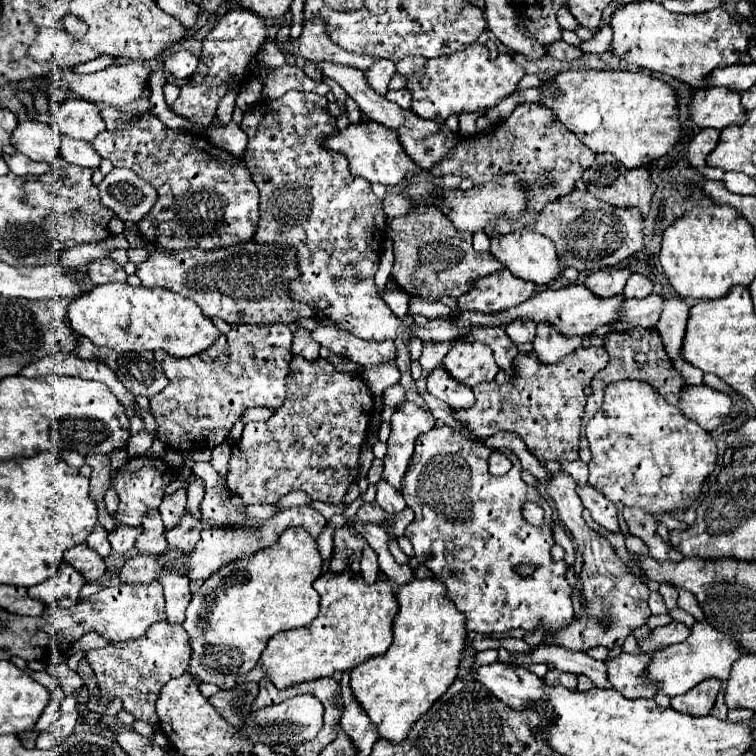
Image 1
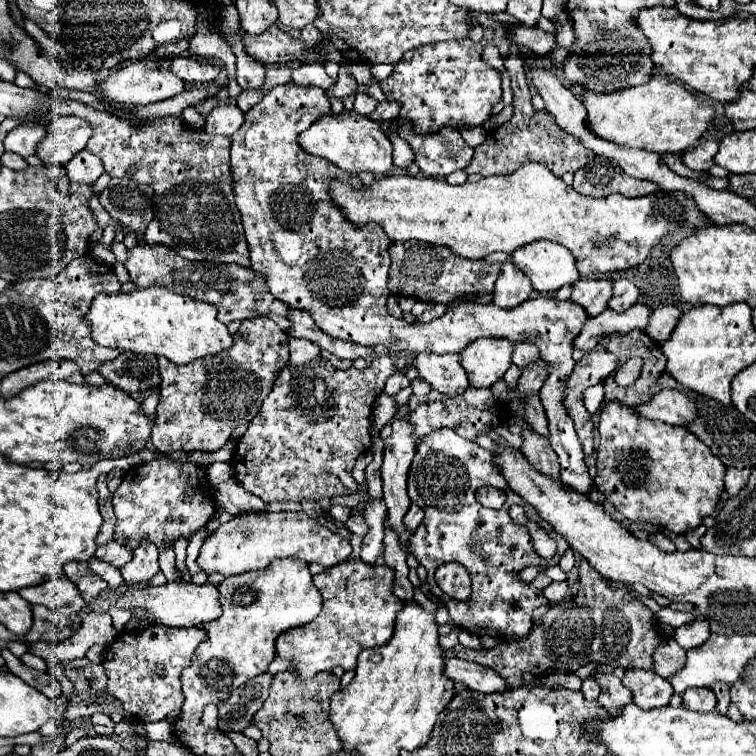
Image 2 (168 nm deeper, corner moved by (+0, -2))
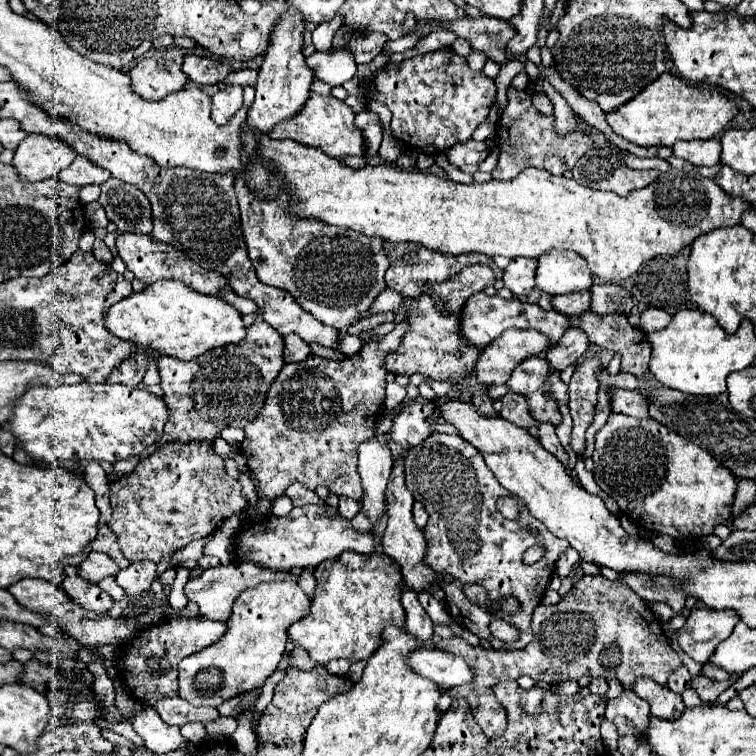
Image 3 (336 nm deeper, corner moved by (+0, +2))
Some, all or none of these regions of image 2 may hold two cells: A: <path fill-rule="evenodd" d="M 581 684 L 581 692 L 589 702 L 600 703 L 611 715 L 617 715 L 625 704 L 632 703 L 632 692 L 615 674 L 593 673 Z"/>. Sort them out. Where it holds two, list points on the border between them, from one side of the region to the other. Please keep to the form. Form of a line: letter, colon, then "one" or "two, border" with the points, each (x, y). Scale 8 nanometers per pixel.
A: two, border (594, 677), (593, 679), (600, 689), (596, 701)

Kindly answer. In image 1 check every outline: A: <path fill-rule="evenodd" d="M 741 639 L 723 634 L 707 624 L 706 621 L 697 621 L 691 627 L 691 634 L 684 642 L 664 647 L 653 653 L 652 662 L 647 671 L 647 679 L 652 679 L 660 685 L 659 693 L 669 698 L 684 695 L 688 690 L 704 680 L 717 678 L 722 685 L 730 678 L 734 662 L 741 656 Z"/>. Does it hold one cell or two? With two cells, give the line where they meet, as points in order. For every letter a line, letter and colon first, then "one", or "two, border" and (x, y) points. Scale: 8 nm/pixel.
A: one

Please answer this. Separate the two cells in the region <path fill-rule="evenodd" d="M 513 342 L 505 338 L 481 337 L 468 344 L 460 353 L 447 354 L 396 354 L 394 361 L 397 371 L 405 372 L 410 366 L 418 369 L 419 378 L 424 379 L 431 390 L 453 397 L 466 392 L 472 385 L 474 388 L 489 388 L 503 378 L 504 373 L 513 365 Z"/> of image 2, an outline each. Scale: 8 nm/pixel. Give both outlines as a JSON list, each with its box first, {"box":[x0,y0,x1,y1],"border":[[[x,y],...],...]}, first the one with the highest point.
[{"box":[459,337,513,389],"border":[[[481,337],[463,348],[459,357],[470,385],[490,389],[513,365],[512,353],[513,342],[505,338]]]},{"box":[394,353,471,397],"border":[[[399,353],[394,361],[397,371],[401,372],[414,366],[418,369],[419,378],[424,379],[431,390],[449,397],[459,396],[471,386],[468,375],[460,364],[459,353]]]}]

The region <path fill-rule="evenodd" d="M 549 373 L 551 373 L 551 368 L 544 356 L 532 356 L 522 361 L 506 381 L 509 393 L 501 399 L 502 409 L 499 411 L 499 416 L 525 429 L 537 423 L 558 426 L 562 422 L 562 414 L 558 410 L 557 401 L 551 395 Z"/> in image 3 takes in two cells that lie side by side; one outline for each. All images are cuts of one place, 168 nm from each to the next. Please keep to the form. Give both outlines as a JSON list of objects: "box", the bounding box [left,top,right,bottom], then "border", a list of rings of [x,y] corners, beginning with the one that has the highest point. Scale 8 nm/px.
[{"box":[506,356,562,427],"border":[[[532,356],[514,369],[506,381],[509,393],[525,396],[530,416],[537,423],[550,423],[554,427],[562,422],[558,403],[549,387],[550,365],[544,356]]]},{"box":[499,393,537,429],"border":[[[507,393],[502,397],[502,409],[499,411],[499,416],[520,426],[520,428],[528,429],[532,424],[537,424],[532,416],[530,416],[530,411],[528,411],[528,404],[525,400],[525,396],[520,396],[520,394]]]}]

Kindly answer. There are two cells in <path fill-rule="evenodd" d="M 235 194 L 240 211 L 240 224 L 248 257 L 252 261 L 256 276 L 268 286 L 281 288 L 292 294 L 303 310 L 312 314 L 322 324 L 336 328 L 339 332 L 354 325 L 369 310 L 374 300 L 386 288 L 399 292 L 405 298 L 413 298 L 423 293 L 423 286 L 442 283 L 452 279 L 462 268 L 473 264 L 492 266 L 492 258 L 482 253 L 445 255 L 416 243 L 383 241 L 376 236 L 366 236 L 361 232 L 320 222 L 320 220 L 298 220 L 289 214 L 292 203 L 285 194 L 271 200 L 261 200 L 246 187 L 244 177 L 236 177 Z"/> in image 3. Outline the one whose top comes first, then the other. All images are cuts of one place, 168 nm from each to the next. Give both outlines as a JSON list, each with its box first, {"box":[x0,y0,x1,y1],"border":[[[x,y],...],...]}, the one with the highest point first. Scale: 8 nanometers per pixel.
[{"box":[235,177,390,332],"border":[[[236,177],[235,194],[240,211],[244,243],[258,280],[292,294],[301,308],[320,320],[322,324],[336,328],[339,332],[346,332],[351,325],[365,315],[375,298],[387,288],[385,272],[390,266],[390,261],[382,246],[383,239],[366,236],[351,228],[326,224],[320,220],[294,219],[289,214],[289,207],[292,203],[289,197],[283,194],[276,199],[258,199],[246,187],[244,177]]]},{"box":[382,241,492,298],"border":[[[383,241],[382,246],[390,261],[390,266],[385,272],[385,284],[387,288],[399,292],[405,298],[413,298],[423,293],[423,286],[432,283],[442,283],[452,279],[462,268],[473,264],[492,266],[492,258],[482,253],[470,253],[460,255],[445,255],[436,250],[430,250],[416,243]]]}]

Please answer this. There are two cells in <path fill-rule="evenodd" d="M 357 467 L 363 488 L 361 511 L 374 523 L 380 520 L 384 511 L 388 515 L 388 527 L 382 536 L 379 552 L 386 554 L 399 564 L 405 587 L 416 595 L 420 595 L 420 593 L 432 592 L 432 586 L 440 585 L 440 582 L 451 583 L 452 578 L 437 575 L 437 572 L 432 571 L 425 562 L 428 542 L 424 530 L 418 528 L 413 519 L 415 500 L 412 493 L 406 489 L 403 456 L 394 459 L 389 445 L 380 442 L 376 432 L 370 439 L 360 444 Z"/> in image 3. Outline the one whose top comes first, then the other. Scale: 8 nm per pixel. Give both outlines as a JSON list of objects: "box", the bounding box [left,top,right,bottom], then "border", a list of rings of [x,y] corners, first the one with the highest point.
[{"box":[357,432,394,523],"border":[[[377,432],[360,444],[357,467],[363,488],[361,511],[374,523],[385,511],[385,490],[394,464],[389,445],[380,442]]]},{"box":[379,456,452,595],"border":[[[398,456],[395,459],[385,490],[385,501],[388,527],[386,527],[384,536],[382,536],[382,545],[379,548],[379,552],[386,554],[386,556],[389,556],[399,564],[405,587],[409,588],[416,595],[420,595],[420,593],[432,592],[432,586],[440,585],[440,582],[451,583],[452,578],[437,575],[437,572],[432,571],[432,568],[428,567],[428,563],[425,562],[428,542],[425,538],[424,530],[418,528],[413,519],[413,502],[415,500],[412,497],[412,493],[406,489],[403,456]]]}]

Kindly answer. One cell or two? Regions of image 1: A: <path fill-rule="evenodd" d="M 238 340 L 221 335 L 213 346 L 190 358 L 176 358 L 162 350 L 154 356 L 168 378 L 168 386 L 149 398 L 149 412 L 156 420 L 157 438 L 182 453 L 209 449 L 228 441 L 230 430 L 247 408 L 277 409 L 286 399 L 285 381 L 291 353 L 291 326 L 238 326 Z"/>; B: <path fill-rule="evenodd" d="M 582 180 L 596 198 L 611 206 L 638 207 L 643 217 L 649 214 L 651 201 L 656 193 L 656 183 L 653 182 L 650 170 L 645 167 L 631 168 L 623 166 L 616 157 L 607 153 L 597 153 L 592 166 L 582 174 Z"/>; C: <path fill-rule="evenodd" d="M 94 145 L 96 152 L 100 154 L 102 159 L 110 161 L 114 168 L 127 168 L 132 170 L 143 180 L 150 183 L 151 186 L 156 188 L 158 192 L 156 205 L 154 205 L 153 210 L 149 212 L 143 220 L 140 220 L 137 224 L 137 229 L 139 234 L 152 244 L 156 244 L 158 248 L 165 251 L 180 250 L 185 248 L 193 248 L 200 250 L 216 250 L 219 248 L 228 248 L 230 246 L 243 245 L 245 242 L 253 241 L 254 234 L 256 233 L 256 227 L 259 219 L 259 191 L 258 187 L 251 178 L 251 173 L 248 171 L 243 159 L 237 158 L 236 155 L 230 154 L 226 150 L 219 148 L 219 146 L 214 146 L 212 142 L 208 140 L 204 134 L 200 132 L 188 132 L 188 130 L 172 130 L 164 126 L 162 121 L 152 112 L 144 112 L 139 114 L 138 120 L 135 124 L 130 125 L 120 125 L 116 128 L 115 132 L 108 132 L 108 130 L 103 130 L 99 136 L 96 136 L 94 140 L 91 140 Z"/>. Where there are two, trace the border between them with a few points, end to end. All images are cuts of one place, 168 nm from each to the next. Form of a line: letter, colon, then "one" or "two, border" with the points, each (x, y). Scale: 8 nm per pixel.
A: one
B: one
C: one

